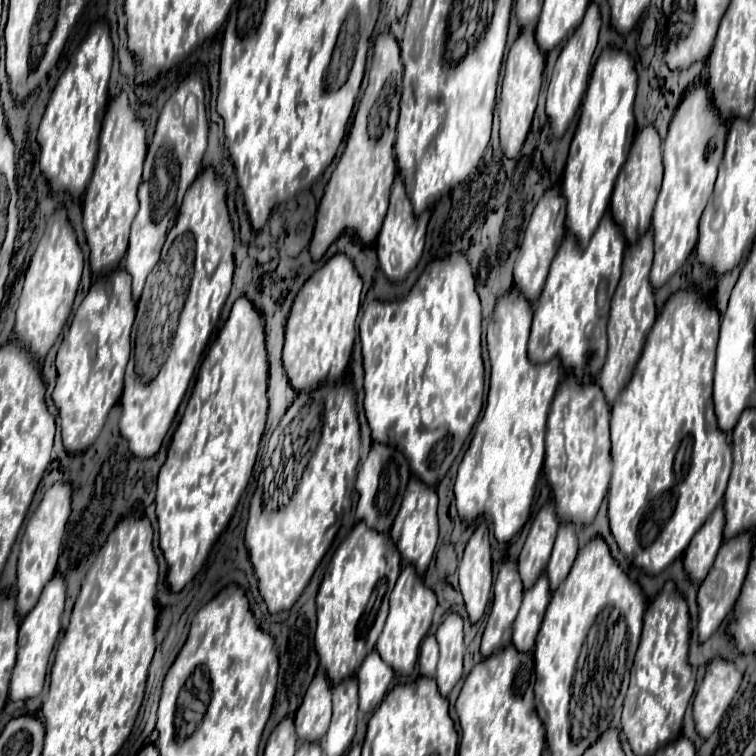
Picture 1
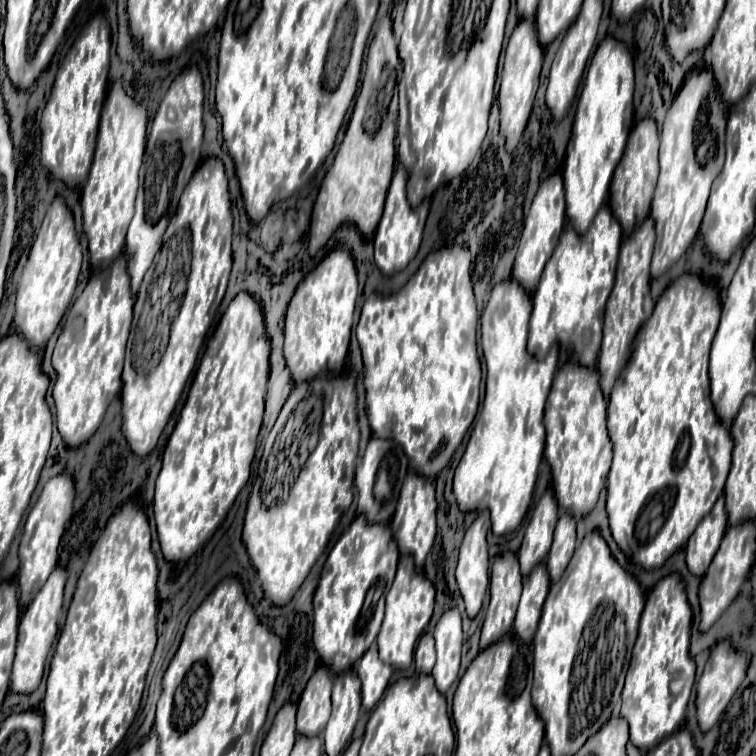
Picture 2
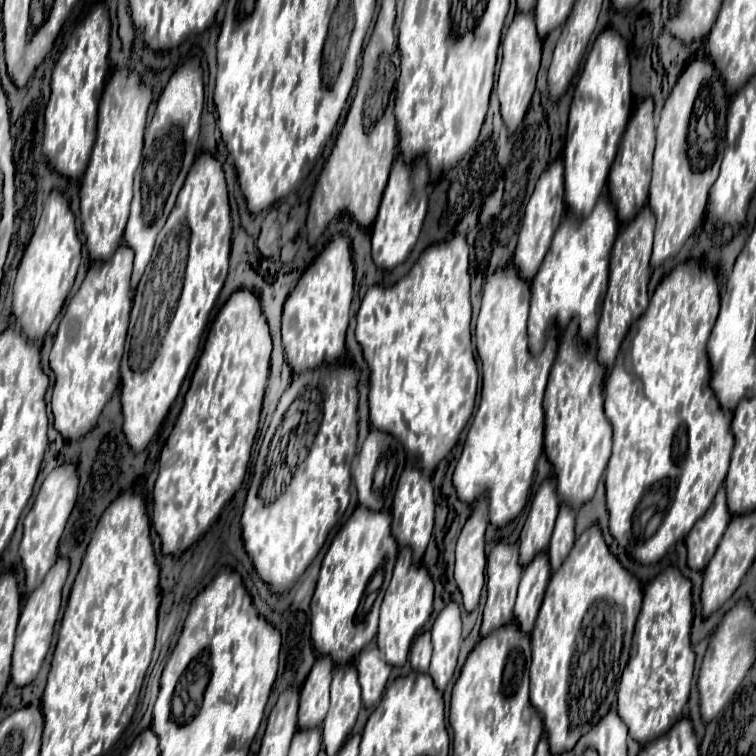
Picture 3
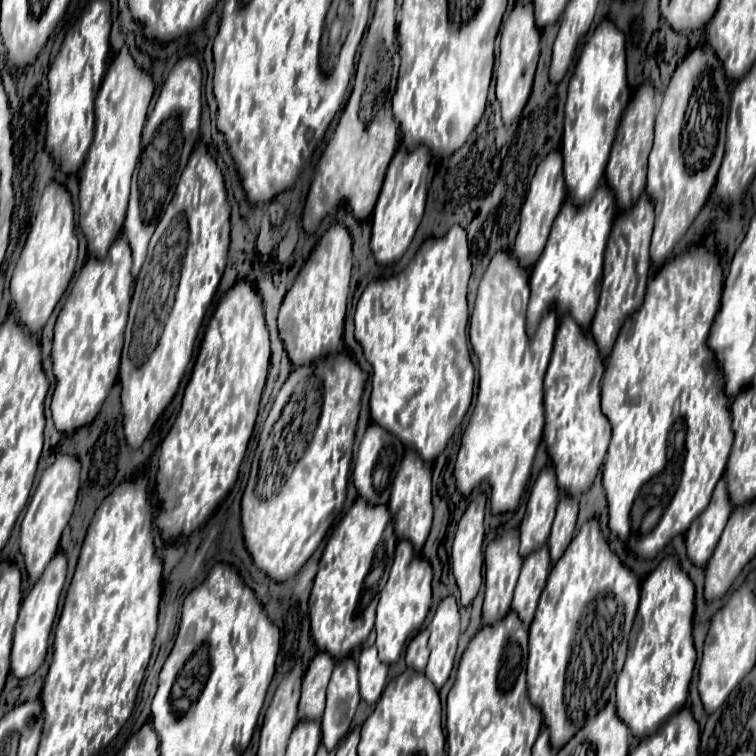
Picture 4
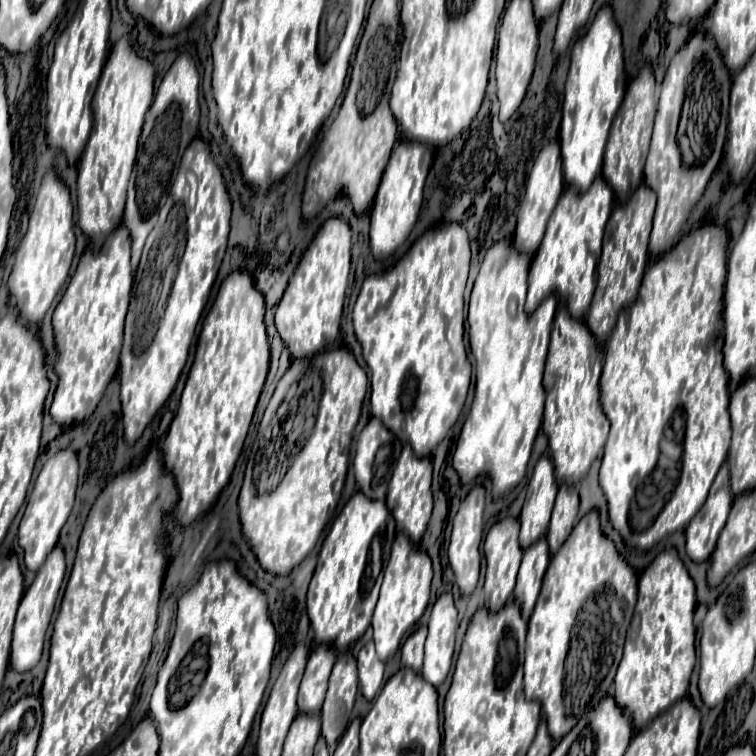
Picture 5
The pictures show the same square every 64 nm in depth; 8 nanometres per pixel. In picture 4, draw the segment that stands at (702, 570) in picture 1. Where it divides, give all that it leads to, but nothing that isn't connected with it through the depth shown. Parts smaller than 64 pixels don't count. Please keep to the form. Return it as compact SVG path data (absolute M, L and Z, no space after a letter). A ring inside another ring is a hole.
M720 478L708 508L690 524L686 532L686 550L688 558L696 566L704 566L708 558L712 556L720 534L728 522L728 516L732 512L730 496L726 496L726 478Z

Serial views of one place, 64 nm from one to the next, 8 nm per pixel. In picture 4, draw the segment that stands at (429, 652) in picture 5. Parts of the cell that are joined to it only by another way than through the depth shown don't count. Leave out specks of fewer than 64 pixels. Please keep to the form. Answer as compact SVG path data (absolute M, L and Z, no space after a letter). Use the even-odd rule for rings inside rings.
M448 596L438 604L436 614L428 628L430 628L428 640L430 658L424 674L436 688L442 688L442 684L448 680L454 668L454 656L460 636L460 614L454 596Z

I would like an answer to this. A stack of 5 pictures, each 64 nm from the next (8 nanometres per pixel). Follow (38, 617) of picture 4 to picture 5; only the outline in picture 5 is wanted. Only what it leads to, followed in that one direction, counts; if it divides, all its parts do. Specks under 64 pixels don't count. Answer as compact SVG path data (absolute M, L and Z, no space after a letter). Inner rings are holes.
M58 544L58 548L54 548L54 552L50 552L50 556L46 556L46 564L42 564L42 568L36 572L34 582L30 584L30 588L26 590L26 594L18 606L10 653L10 665L17 672L30 670L32 666L36 666L36 662L42 656L46 628L48 628L52 612L54 612L54 604L56 604L56 598L58 598L58 592L60 592L60 586L64 580L64 572L66 572L64 552Z

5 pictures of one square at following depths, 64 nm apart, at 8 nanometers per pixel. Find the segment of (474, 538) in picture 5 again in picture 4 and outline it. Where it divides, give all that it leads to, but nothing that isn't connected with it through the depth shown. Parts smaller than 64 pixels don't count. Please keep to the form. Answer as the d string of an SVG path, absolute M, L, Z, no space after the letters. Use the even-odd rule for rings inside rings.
M478 492L466 512L462 514L462 518L458 520L458 528L456 528L456 536L454 536L454 542L452 542L452 572L456 576L456 584L460 588L460 594L462 594L462 604L468 606L474 596L478 594L478 588L482 584L482 562L484 562L484 556L482 556L482 542L484 542L484 508L486 508L486 496L482 492Z

